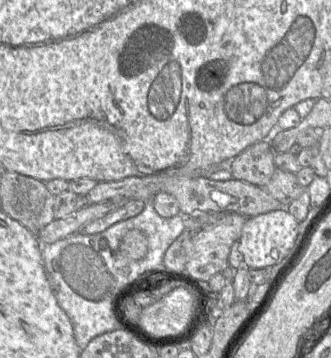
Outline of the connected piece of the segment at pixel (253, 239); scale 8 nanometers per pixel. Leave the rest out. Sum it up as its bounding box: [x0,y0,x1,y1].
[239,208,299,269]

